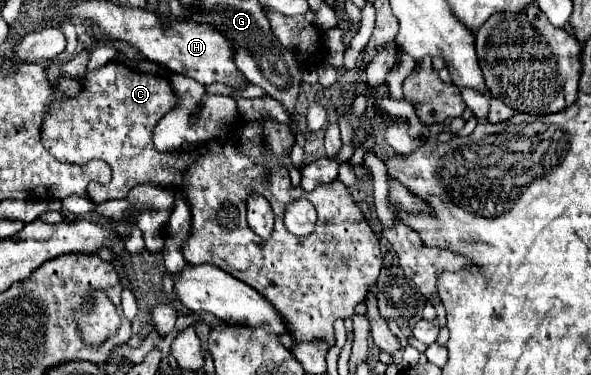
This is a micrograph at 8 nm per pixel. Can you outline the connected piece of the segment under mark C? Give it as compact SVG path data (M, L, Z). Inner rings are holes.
M108 62L104 68L98 68L94 72L86 72L80 82L84 84L80 96L66 98L62 102L56 102L50 112L44 118L42 124L42 144L44 148L58 160L58 162L70 162L78 166L86 166L90 160L104 160L112 170L112 180L108 184L88 184L88 196L94 204L104 204L108 200L124 200L128 192L138 184L152 184L160 188L176 188L186 194L186 200L190 202L190 214L192 214L192 232L182 242L180 250L190 266L200 264L212 264L222 268L224 272L232 274L234 278L246 282L248 286L256 288L266 296L272 306L286 318L290 334L304 342L314 338L324 338L328 344L334 346L334 330L332 324L336 318L350 318L354 314L354 306L360 304L366 298L366 292L370 286L376 284L380 268L382 268L382 254L380 254L380 242L378 236L372 232L370 224L366 222L362 210L352 200L352 194L348 188L334 180L332 184L318 186L312 192L304 192L300 188L290 186L288 168L280 164L282 158L290 156L290 150L294 146L294 134L286 124L280 124L274 118L260 118L256 120L262 126L262 144L268 154L260 156L258 162L252 162L240 148L238 142L234 142L234 136L240 130L242 120L234 120L234 124L222 124L218 130L220 140L220 152L216 142L200 144L192 150L174 150L174 152L158 152L152 144L152 128L154 124L172 108L178 106L178 96L174 96L174 90L170 82L162 76L142 74L136 72L124 64ZM250 194L262 194L272 210L274 210L274 230L268 240L262 240L256 236L246 222L246 198ZM306 198L315 207L317 222L314 232L310 236L298 238L290 234L284 226L284 212L288 208L288 202Z

